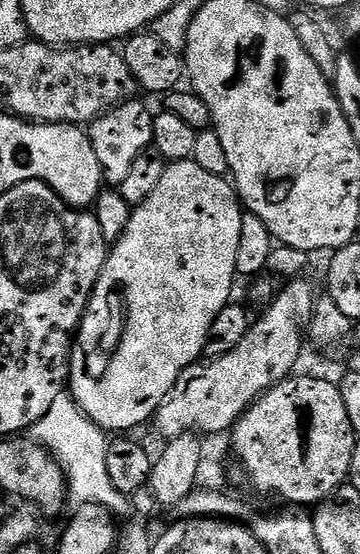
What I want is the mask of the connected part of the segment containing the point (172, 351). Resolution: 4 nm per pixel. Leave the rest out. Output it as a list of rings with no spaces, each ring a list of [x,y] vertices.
[[[192,160],[187,162],[170,162],[163,172],[163,180],[159,180],[155,192],[143,200],[143,204],[132,207],[133,215],[119,240],[112,243],[109,257],[105,259],[105,267],[99,276],[99,280],[93,289],[93,295],[85,309],[85,315],[81,321],[81,327],[77,329],[73,340],[73,350],[69,354],[69,380],[67,383],[68,393],[79,404],[84,414],[106,432],[126,432],[136,426],[145,426],[156,415],[157,409],[163,404],[163,400],[175,388],[175,380],[188,366],[193,365],[204,355],[207,336],[211,332],[211,324],[215,324],[215,316],[223,312],[223,308],[230,305],[233,294],[233,281],[239,278],[235,256],[239,249],[239,228],[243,207],[237,191],[228,177],[212,174]]]

